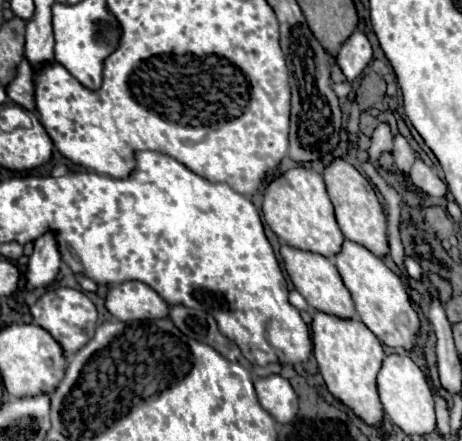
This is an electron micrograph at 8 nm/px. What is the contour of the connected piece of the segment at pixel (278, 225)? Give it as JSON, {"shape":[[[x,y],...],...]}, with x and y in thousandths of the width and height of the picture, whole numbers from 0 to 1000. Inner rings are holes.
{"shape":[[[658,376],[628,381],[602,404],[593,404],[584,417],[576,417],[567,485],[571,485],[576,508],[589,517],[589,526],[610,549],[636,562],[671,567],[710,585],[736,571],[745,535],[727,508],[719,458],[710,449],[697,399],[671,381],[658,381]]]}

